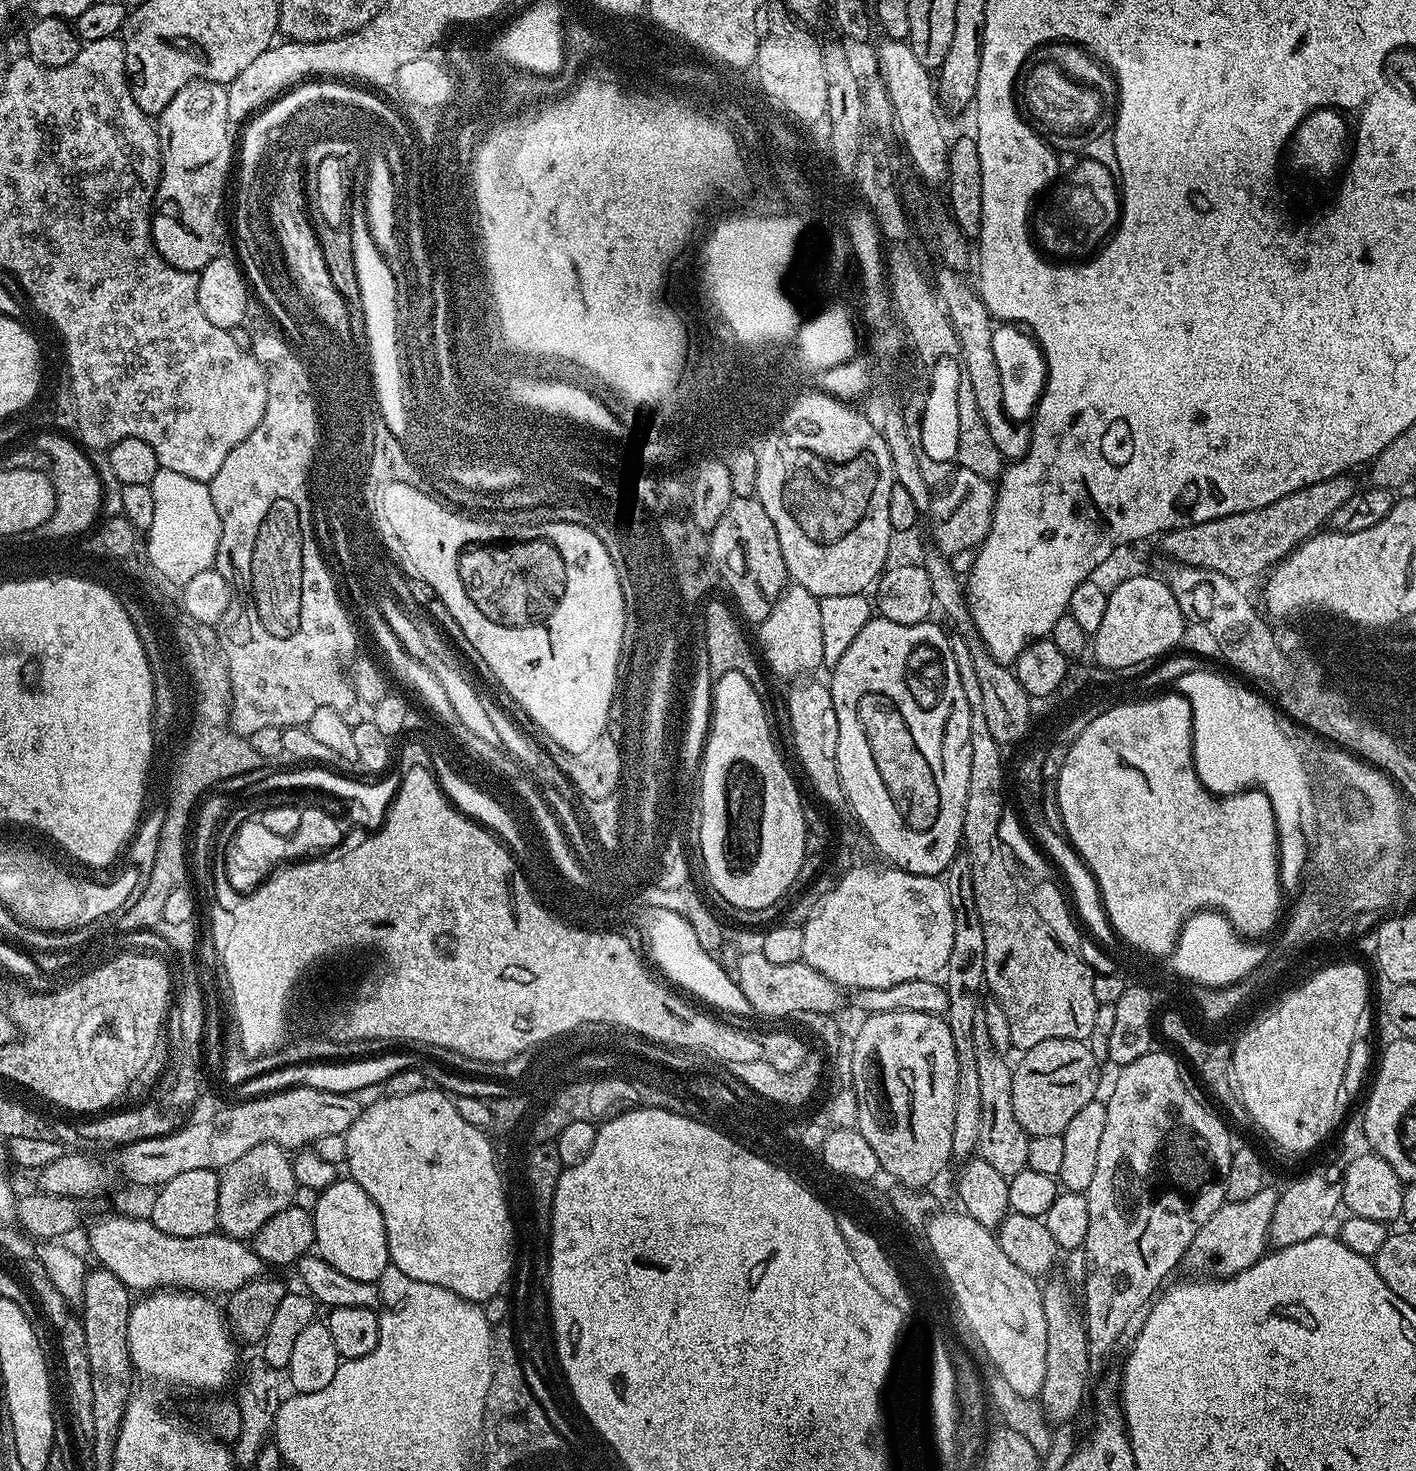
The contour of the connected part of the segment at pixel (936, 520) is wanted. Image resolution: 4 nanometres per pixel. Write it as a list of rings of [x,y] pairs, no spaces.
[[[957,467],[940,493],[933,499],[930,509],[932,540],[943,555],[955,558],[967,548],[975,549],[986,538],[996,506],[996,488],[993,481],[979,477],[972,470]]]

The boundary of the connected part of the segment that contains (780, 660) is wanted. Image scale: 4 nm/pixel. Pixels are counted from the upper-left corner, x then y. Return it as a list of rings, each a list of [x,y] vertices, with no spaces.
[[[795,582],[789,583],[778,598],[778,602],[774,602],[770,614],[766,614],[764,621],[758,625],[758,632],[760,632],[759,655],[763,663],[767,667],[769,664],[780,676],[800,678],[805,674],[812,674],[816,667],[824,664],[820,597],[810,594],[806,586]]]

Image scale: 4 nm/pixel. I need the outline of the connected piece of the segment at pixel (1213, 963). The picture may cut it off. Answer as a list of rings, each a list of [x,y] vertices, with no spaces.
[[[1205,910],[1196,912],[1184,924],[1187,932],[1178,943],[1179,952],[1176,955],[1177,970],[1182,980],[1192,983],[1192,986],[1208,988],[1224,988],[1228,984],[1239,982],[1246,978],[1266,957],[1268,948],[1259,939],[1245,938],[1236,931],[1236,927],[1223,912]]]

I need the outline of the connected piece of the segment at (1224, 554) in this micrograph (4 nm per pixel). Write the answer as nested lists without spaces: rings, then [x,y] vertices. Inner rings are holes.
[[[1345,474],[1326,478],[1322,482],[1302,486],[1302,490],[1294,490],[1294,494],[1278,498],[1278,502],[1270,502],[1270,506],[1258,506],[1258,510],[1246,510],[1214,518],[1210,522],[1175,528],[1173,532],[1163,533],[1158,543],[1169,561],[1217,571],[1237,582],[1252,580],[1259,572],[1267,573],[1331,521],[1334,510],[1357,492],[1358,484],[1354,477]]]

